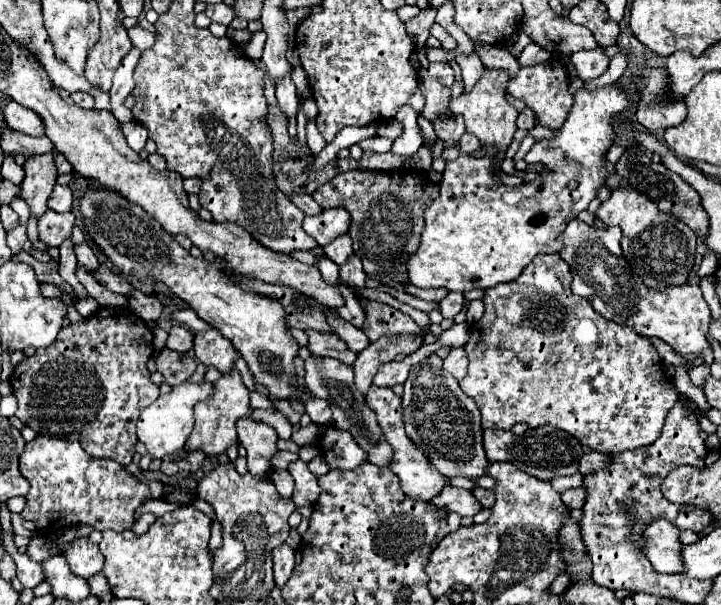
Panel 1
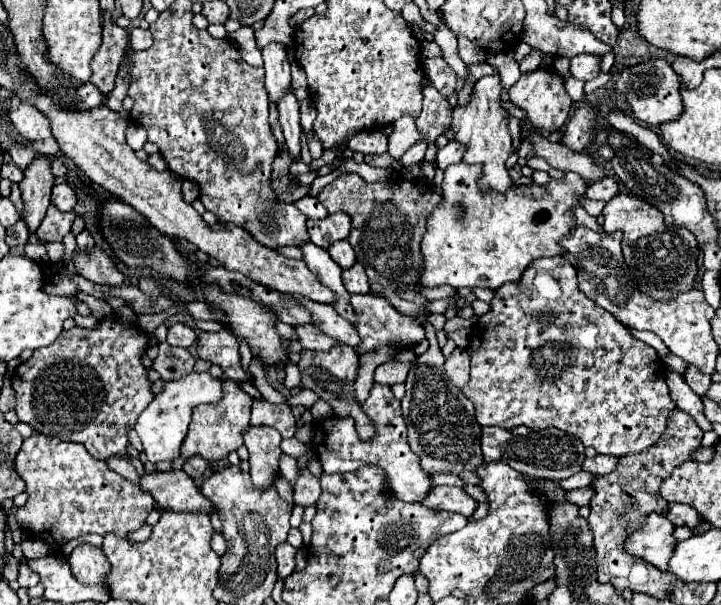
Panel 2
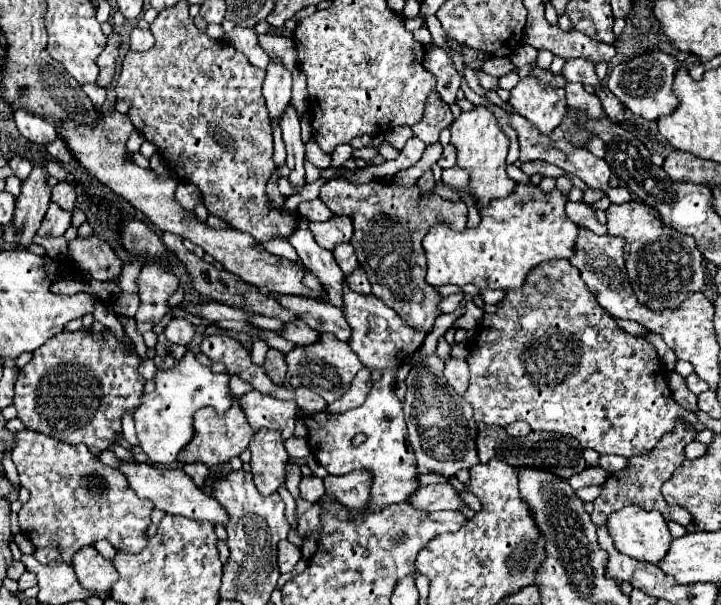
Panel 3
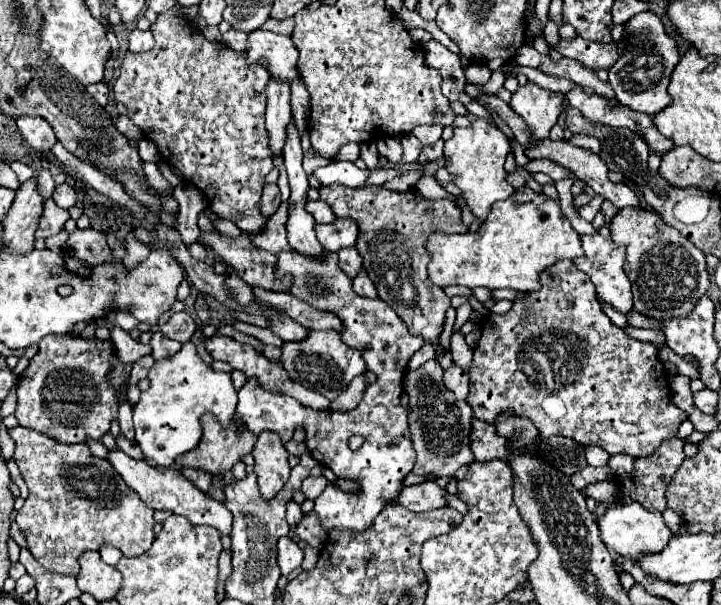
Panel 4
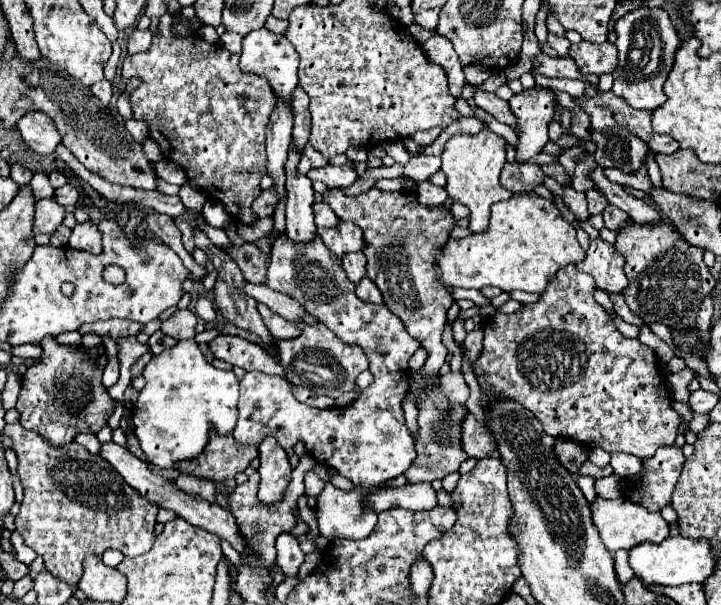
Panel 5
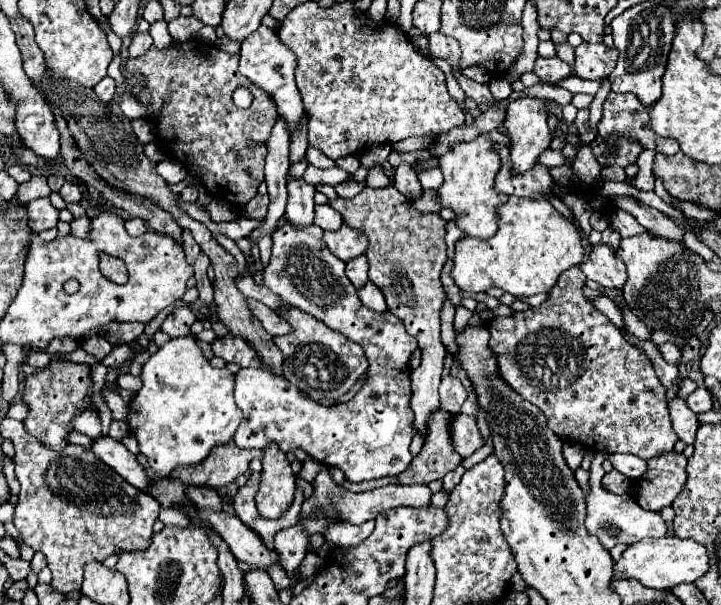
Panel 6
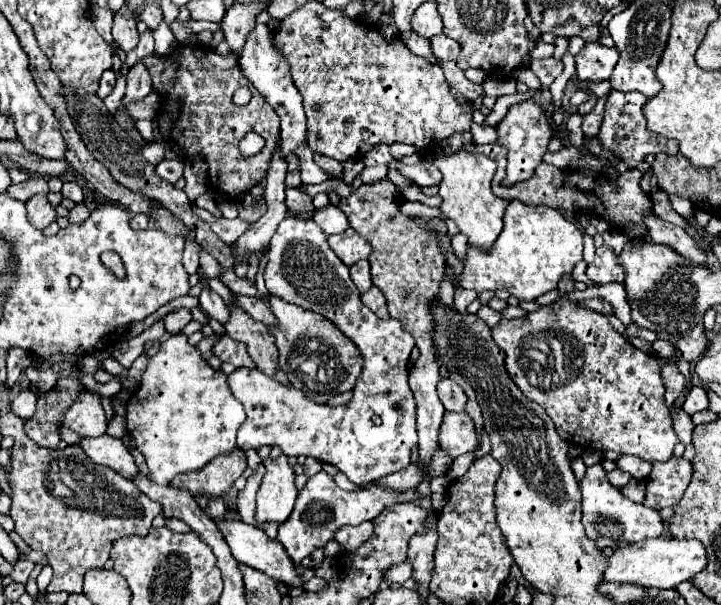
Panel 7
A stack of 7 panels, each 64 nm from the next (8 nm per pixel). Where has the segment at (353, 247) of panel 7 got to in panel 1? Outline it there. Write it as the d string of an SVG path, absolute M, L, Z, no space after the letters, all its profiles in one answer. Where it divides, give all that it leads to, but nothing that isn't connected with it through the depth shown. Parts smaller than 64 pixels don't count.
M344 208L324 210L320 216L306 216L304 218L304 230L316 238L320 246L330 244L336 236L346 234L350 228L350 214Z

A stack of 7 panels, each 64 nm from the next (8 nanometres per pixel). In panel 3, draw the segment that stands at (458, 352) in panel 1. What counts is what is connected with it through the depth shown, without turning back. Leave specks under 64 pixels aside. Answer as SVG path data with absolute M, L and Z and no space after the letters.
M450 358L446 362L446 368L444 368L444 378L448 380L448 384L456 390L456 394L464 394L466 388L468 388L468 364L464 360L458 360L458 358Z

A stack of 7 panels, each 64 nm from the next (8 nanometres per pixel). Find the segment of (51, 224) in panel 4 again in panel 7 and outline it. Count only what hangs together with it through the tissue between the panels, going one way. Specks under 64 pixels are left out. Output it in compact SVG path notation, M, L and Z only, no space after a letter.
M36 194L26 202L26 210L28 210L28 220L34 228L44 230L50 222L56 220L56 210L54 206L46 200L44 194Z

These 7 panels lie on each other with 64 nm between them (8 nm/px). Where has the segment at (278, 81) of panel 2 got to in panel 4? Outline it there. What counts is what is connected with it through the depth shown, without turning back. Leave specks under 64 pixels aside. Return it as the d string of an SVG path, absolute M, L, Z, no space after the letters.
M270 80L268 88L268 108L266 108L266 130L268 130L268 142L272 156L282 154L284 140L286 140L286 128L292 122L290 112L290 86Z

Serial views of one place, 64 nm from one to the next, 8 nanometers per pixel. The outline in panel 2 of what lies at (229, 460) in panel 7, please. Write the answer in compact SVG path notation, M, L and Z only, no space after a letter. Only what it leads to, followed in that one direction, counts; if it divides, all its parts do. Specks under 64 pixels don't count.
M226 380L222 390L224 396L218 404L202 404L194 410L188 438L180 448L180 456L184 460L192 456L202 456L208 462L218 462L226 458L230 452L236 452L240 446L244 446L244 432L250 428L252 398L238 388L238 382L232 380Z

